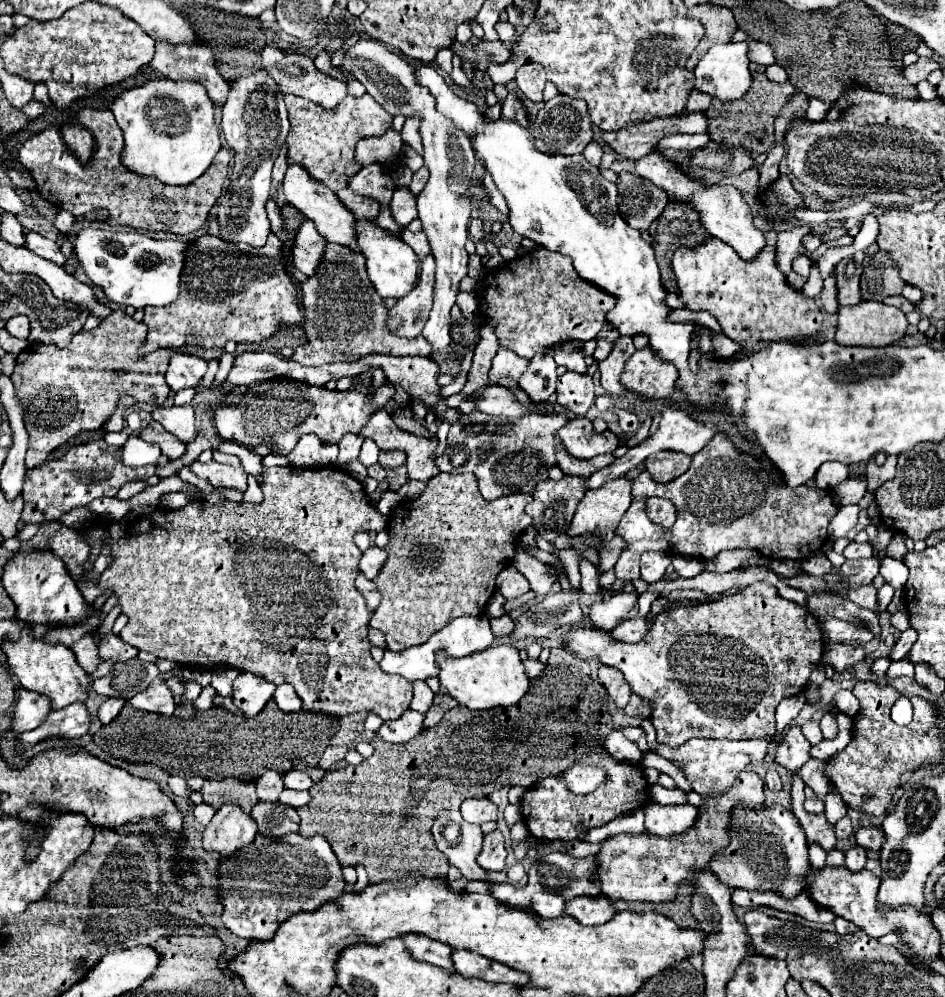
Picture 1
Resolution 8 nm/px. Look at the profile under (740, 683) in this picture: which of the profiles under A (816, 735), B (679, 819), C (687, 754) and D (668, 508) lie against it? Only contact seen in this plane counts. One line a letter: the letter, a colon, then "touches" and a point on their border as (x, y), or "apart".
A: apart
B: apart
C: touches (713, 738)
D: apart

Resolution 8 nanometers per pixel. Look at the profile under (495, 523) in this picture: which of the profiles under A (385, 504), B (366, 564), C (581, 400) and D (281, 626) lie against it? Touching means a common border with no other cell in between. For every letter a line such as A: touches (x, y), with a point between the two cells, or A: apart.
A: touches (395, 509)
B: touches (383, 564)
C: apart
D: touches (370, 619)

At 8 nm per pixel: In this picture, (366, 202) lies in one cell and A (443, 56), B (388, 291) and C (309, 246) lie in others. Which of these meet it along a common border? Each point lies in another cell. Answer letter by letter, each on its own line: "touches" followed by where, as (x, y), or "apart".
A: apart
B: touches (366, 218)
C: apart

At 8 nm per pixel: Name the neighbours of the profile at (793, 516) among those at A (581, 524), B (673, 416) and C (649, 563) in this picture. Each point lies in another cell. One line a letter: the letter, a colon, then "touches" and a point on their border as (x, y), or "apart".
A: touches (626, 509)
B: touches (705, 444)
C: touches (647, 550)

